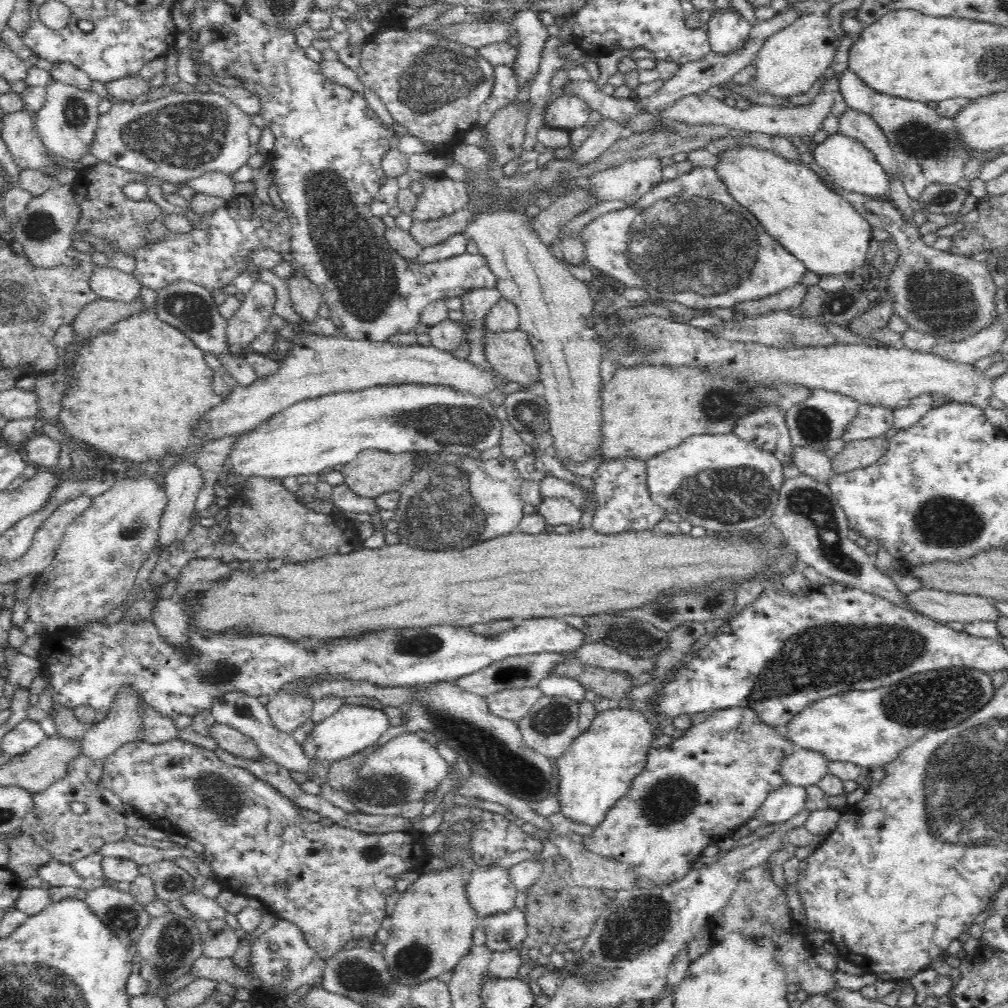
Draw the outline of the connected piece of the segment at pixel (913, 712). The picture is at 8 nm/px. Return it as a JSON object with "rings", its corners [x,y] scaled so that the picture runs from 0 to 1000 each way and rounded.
{"rings":[[[941,664],[907,670],[871,685],[825,688],[798,701],[771,723],[790,742],[812,746],[821,756],[843,756],[863,764],[887,756],[895,745],[921,726],[956,716],[978,700],[988,687],[984,673],[970,666]]]}

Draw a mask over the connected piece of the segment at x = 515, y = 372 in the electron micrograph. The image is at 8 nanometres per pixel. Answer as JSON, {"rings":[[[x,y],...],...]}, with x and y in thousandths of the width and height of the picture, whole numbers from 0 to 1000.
{"rings":[[[516,325],[481,333],[481,354],[491,368],[519,383],[534,382],[535,361],[524,332]]]}

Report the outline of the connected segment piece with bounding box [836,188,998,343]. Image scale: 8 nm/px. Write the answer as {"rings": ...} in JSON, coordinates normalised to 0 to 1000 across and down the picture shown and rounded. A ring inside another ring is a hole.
{"rings":[[[829,187],[829,190],[837,195],[863,224],[879,228],[885,232],[885,238],[892,248],[891,256],[886,264],[882,279],[877,286],[877,294],[884,297],[885,312],[895,315],[897,321],[905,327],[920,331],[931,340],[954,339],[970,331],[972,327],[982,325],[990,317],[990,286],[982,272],[977,259],[966,258],[956,253],[944,252],[940,249],[929,248],[925,243],[920,243],[913,235],[911,225],[900,219],[891,206],[884,204],[882,199],[873,200],[867,195],[857,195],[855,192],[843,191]]]}

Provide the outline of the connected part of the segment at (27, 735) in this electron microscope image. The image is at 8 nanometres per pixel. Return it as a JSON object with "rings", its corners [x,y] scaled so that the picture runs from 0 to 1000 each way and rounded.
{"rings":[[[24,713],[8,725],[1,734],[1,742],[11,752],[27,748],[46,732],[42,720],[32,713]]]}

